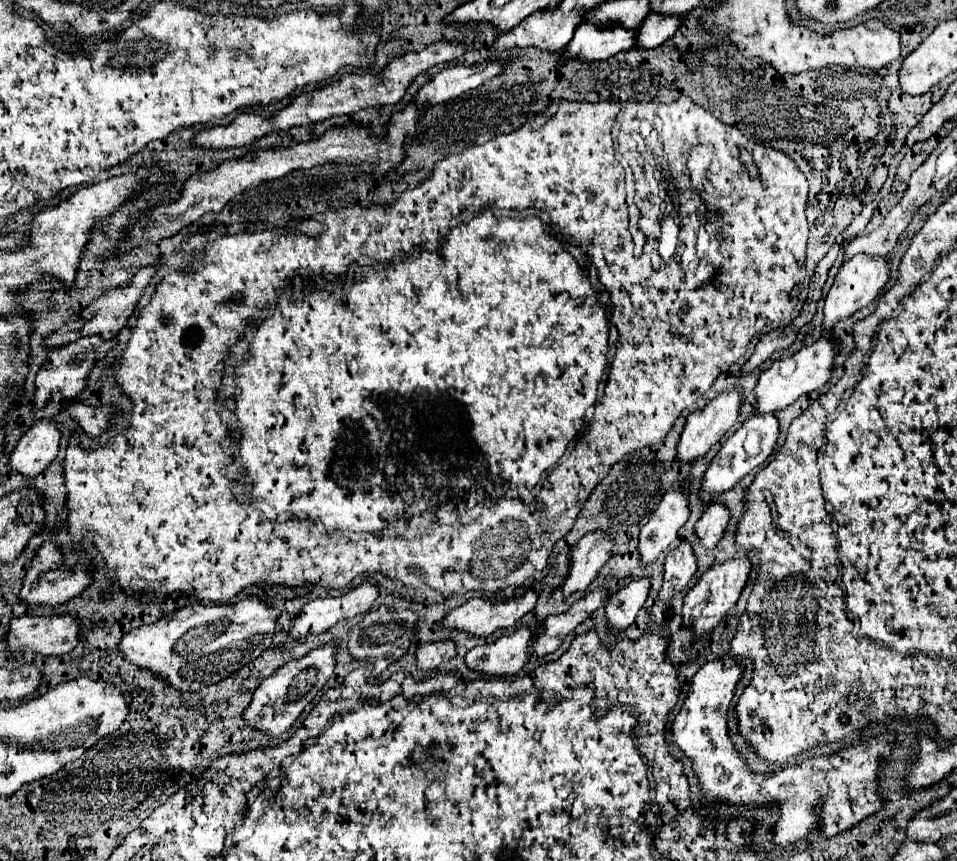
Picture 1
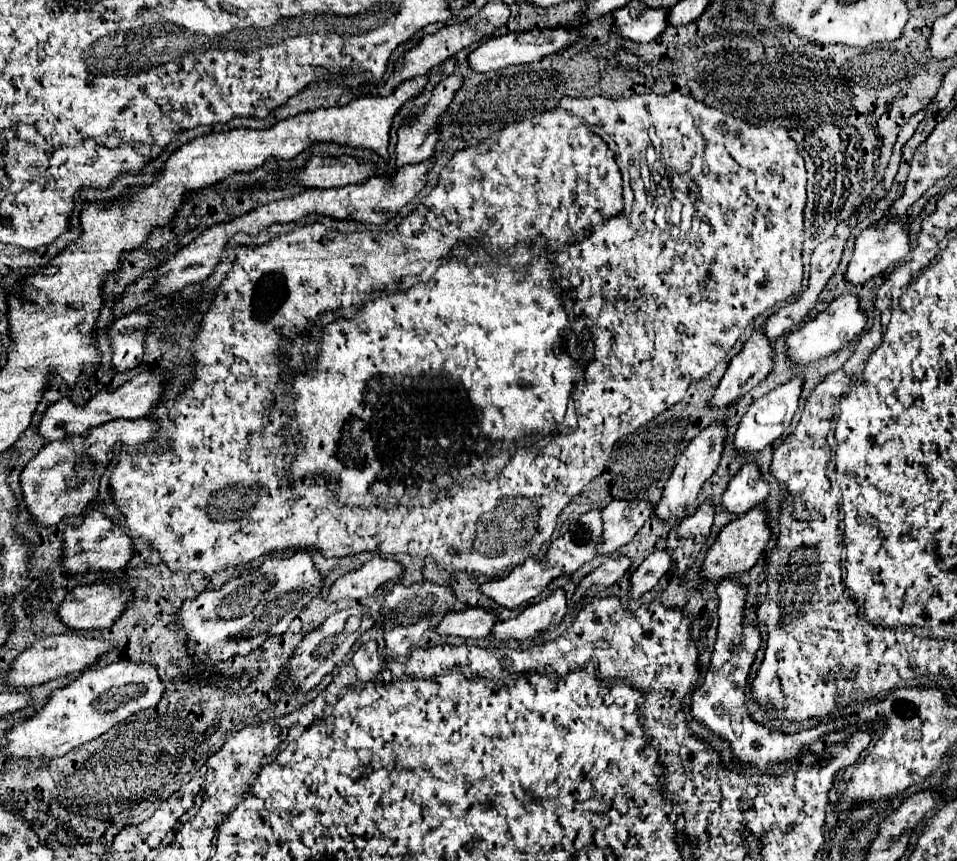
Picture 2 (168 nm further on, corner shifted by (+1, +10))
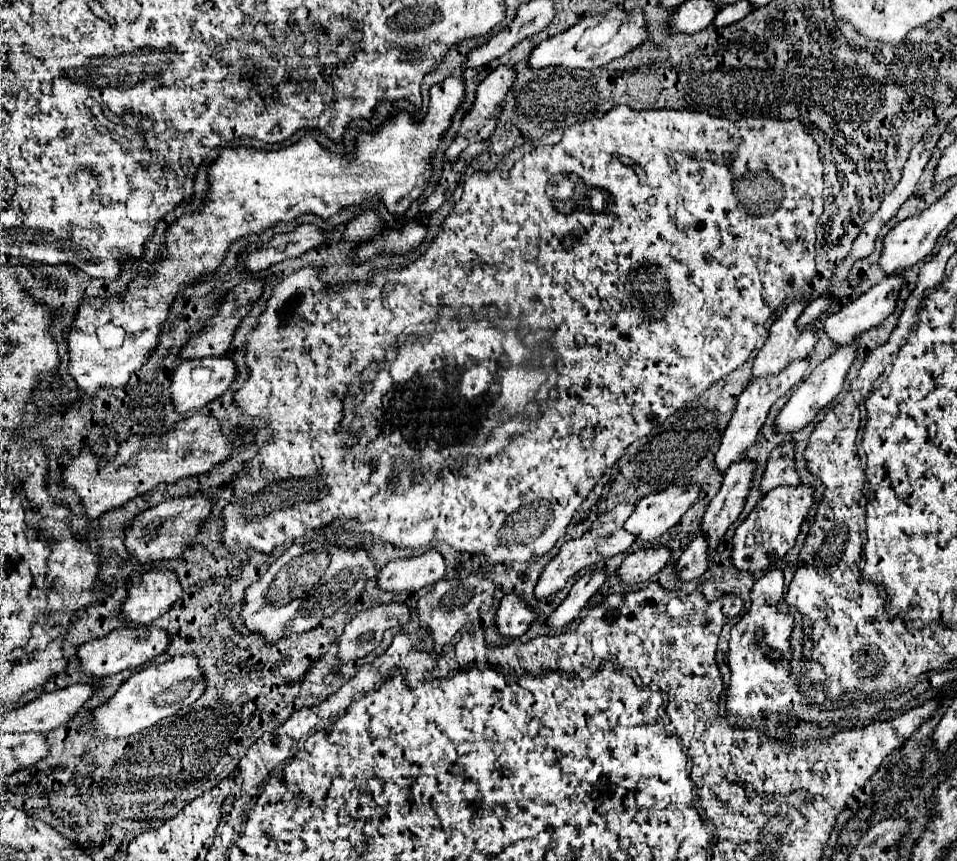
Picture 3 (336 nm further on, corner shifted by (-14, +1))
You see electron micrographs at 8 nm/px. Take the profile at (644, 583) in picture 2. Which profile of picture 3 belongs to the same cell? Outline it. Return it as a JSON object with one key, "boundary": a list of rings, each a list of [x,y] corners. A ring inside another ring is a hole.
{"boundary":[[[703,535],[691,539],[691,543],[683,549],[679,561],[675,561],[675,577],[679,581],[691,581],[705,573],[707,569],[707,543]]]}

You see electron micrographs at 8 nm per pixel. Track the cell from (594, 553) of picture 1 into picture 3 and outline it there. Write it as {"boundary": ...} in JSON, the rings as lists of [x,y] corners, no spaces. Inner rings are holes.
{"boundary":[[[673,485],[661,493],[651,493],[649,497],[643,497],[637,503],[633,515],[625,521],[625,531],[641,541],[659,539],[693,505],[697,493],[697,485],[685,485],[685,489]]]}

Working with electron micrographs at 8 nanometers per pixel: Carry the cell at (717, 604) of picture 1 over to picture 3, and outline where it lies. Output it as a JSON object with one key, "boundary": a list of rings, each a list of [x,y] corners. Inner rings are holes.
{"boundary":[[[803,485],[777,487],[771,493],[767,493],[747,515],[747,519],[735,529],[735,535],[731,539],[731,565],[737,571],[747,573],[759,573],[775,565],[777,557],[783,557],[795,545],[801,523],[805,521],[811,503],[813,503],[813,489]],[[749,535],[753,535],[753,543],[747,541]]]}

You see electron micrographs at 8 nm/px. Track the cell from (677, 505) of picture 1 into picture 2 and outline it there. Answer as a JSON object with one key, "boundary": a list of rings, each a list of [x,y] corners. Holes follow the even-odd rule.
{"boundary":[[[716,420],[714,424],[710,424],[708,428],[704,428],[690,444],[688,448],[684,450],[684,454],[680,456],[670,480],[666,482],[666,488],[664,488],[664,498],[662,502],[656,506],[656,516],[666,520],[666,522],[678,522],[676,516],[682,516],[686,514],[686,508],[690,502],[696,502],[696,496],[702,488],[702,484],[714,474],[714,470],[718,468],[720,464],[720,458],[722,458],[722,450],[724,450],[724,442],[726,442],[726,436],[728,436],[728,426],[724,420]]]}

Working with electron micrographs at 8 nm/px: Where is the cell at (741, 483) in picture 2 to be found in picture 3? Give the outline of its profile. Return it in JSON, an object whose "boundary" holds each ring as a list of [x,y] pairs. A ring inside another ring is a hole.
{"boundary":[[[785,441],[783,445],[775,447],[771,451],[771,457],[767,461],[763,479],[761,479],[761,493],[769,493],[775,487],[781,485],[797,485],[799,477],[795,473],[795,465],[793,465],[793,443]]]}

